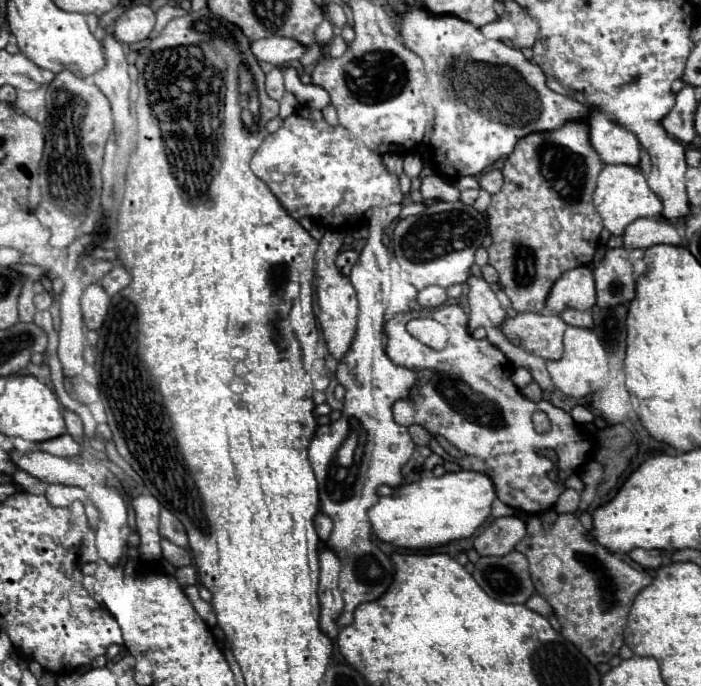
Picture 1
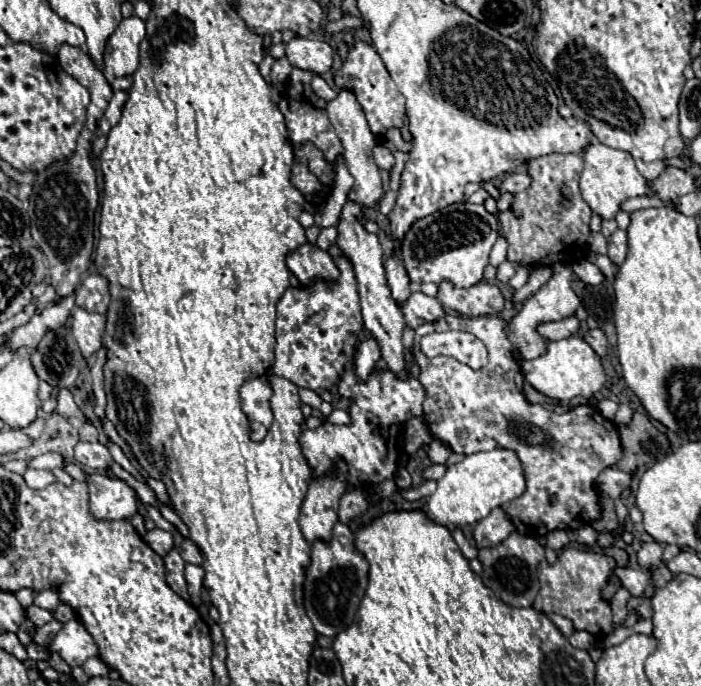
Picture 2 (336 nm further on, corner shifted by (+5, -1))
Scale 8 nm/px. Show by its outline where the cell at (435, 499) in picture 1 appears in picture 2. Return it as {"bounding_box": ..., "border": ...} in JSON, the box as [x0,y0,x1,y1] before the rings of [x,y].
{"bounding_box":[425,448,525,526],"border":[[[497,448],[491,452],[475,452],[465,460],[447,468],[445,476],[437,482],[435,494],[429,498],[425,514],[429,520],[441,526],[469,526],[483,520],[493,508],[521,496],[525,490],[525,478],[521,462],[513,450]]]}

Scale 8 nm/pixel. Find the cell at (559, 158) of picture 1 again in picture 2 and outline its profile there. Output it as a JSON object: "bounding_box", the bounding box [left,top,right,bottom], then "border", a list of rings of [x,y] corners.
{"bounding_box":[499,154,591,266],"border":[[[547,154],[535,160],[527,162],[527,174],[531,176],[531,186],[519,194],[513,196],[513,204],[509,210],[499,214],[501,224],[501,236],[509,242],[507,260],[517,262],[519,266],[553,266],[557,262],[575,264],[587,254],[587,236],[589,220],[591,220],[591,208],[583,200],[579,190],[579,176],[583,172],[583,156],[581,154]]]}

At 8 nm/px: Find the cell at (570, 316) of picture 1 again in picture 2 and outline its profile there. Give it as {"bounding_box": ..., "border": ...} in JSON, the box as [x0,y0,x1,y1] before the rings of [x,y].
{"bounding_box":[583,328,607,358],"border":[[[593,328],[593,330],[587,330],[587,334],[583,336],[587,340],[587,344],[603,358],[607,354],[607,338],[603,334],[603,330],[599,328]]]}

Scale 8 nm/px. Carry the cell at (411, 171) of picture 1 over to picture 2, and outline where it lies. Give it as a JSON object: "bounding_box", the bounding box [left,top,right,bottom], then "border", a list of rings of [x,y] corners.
{"bounding_box":[373,146,395,170],"border":[[[375,146],[375,148],[373,148],[373,158],[375,158],[375,164],[377,164],[381,170],[391,170],[393,164],[395,164],[395,158],[393,158],[391,150],[385,148],[385,146]]]}

